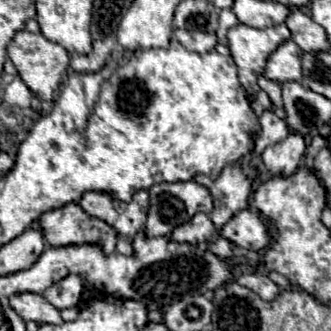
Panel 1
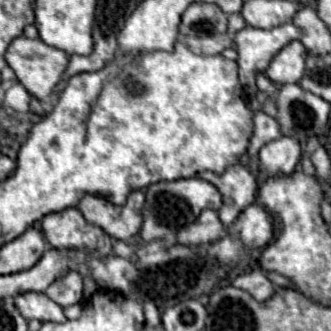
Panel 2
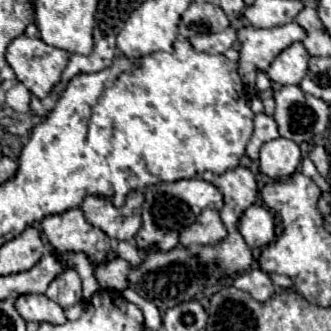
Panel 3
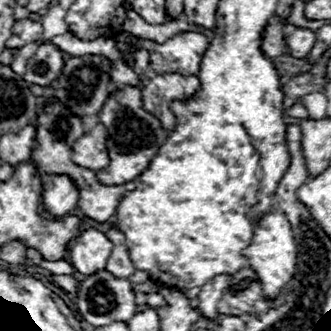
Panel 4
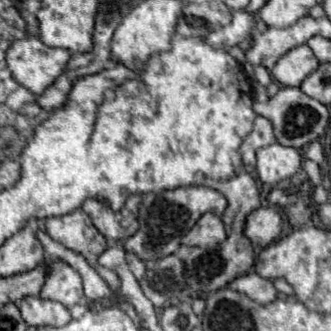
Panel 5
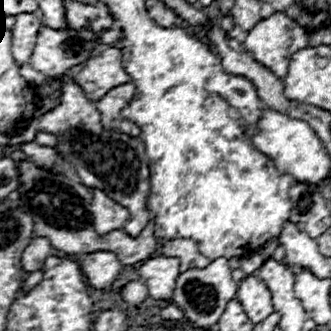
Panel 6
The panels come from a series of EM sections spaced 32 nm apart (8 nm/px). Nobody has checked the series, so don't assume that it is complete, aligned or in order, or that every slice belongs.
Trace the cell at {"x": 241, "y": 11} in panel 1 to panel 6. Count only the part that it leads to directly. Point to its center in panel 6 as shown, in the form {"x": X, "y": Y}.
{"x": 313, "y": 292}

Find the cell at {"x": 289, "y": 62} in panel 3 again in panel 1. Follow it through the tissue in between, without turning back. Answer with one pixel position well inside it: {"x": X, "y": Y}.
{"x": 285, "y": 66}

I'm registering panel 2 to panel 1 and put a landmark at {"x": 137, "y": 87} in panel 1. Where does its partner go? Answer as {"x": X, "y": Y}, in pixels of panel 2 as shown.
{"x": 139, "y": 79}

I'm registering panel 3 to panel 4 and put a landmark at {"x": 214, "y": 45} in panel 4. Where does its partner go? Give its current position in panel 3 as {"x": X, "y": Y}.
{"x": 42, "y": 214}

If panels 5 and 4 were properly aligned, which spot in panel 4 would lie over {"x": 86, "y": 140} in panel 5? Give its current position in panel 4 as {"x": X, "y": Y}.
{"x": 244, "y": 123}

